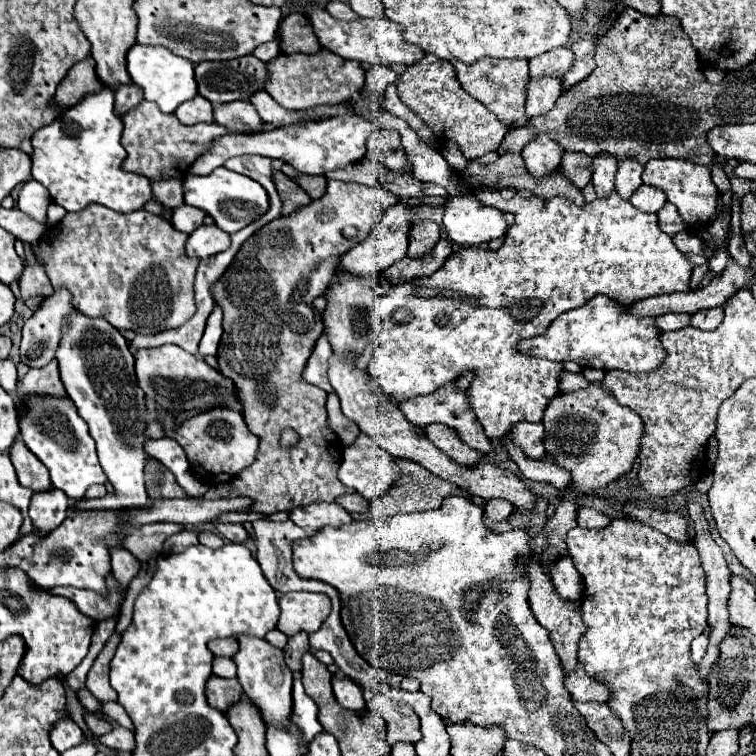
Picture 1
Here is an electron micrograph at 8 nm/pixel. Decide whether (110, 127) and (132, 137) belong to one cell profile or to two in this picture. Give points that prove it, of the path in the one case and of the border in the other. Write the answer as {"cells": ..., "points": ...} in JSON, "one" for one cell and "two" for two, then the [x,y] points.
{"cells":"two","points":[[122,118],[124,129],[122,130],[121,145],[125,148],[126,157],[123,163],[121,163],[121,169],[143,175],[143,177],[152,182]]}

